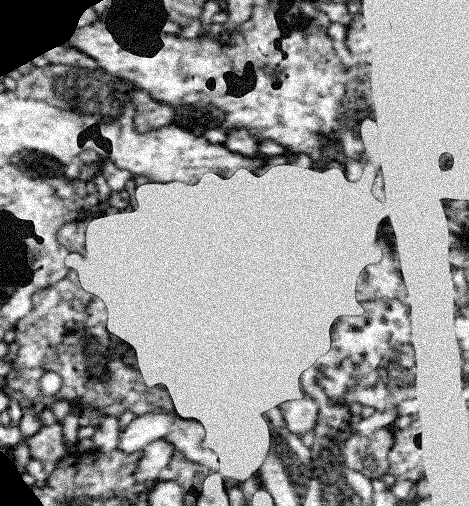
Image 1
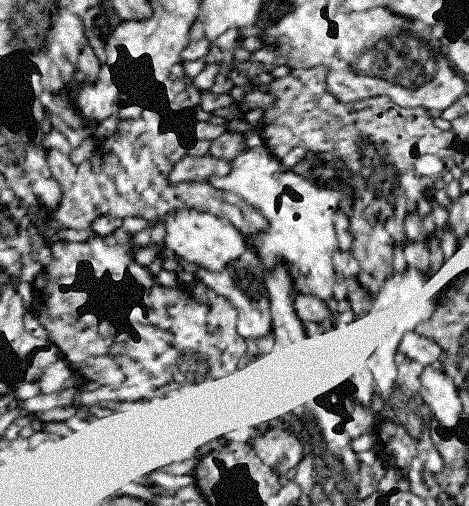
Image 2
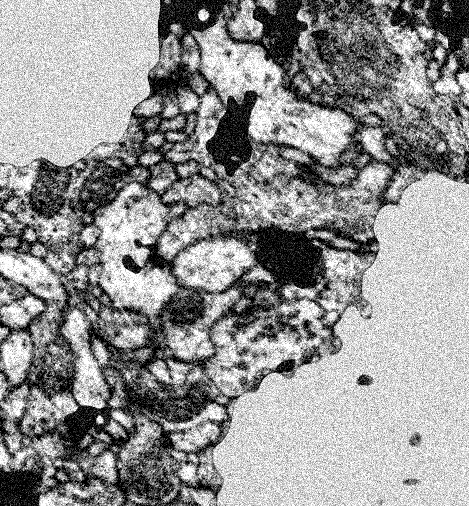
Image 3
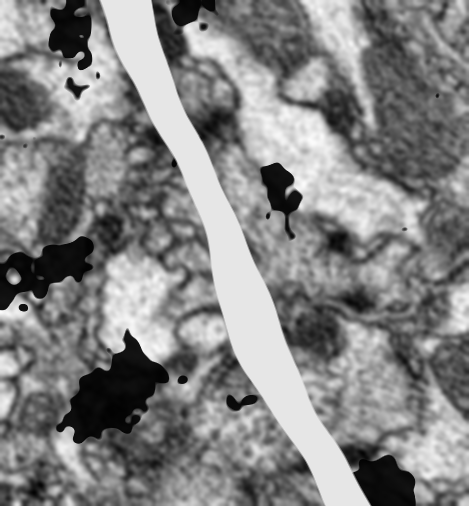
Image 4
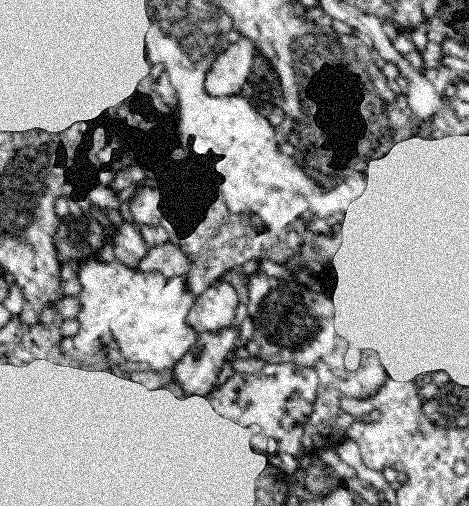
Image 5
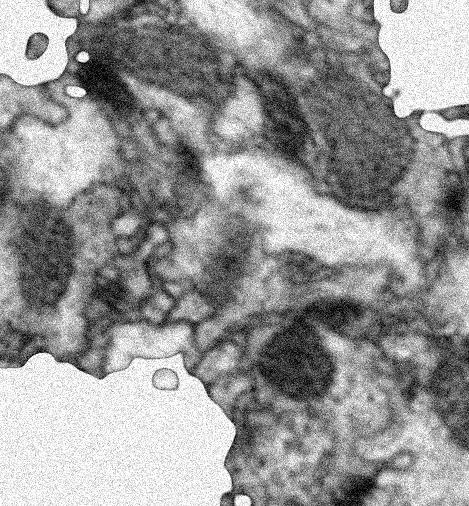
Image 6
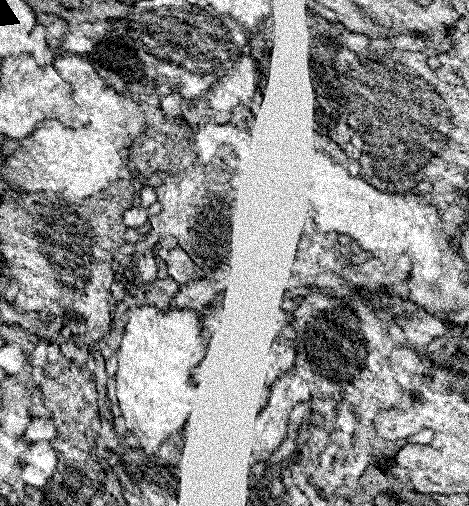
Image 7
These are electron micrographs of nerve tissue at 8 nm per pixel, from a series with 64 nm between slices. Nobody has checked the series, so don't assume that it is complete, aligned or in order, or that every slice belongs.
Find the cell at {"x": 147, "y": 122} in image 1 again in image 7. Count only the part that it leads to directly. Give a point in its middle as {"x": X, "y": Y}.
{"x": 227, "y": 92}

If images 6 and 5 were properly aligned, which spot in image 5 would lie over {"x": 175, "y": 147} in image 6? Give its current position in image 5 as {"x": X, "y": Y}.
{"x": 167, "y": 98}

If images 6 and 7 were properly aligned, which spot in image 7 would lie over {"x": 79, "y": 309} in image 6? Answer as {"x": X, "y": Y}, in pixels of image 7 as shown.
{"x": 103, "y": 295}

